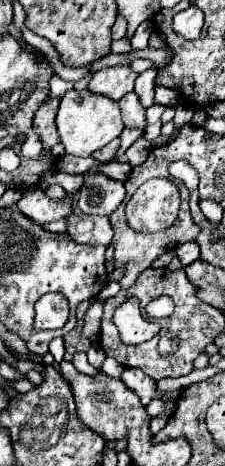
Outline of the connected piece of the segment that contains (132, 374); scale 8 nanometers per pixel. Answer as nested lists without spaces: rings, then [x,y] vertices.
[[[124,368],[124,372],[122,372],[122,380],[130,384],[130,388],[138,394],[138,398],[142,400],[144,406],[148,406],[150,400],[154,400],[154,398],[160,398],[160,400],[168,400],[168,398],[172,398],[172,400],[176,400],[176,398],[180,396],[180,390],[158,392],[158,390],[156,390],[156,382],[154,382],[150,376],[146,376],[142,370]]]

